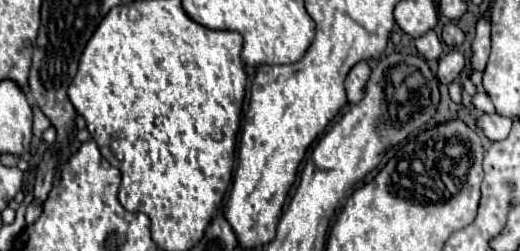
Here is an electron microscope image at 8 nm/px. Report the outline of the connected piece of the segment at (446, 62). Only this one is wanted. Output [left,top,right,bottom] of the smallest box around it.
[438,48,466,84]

